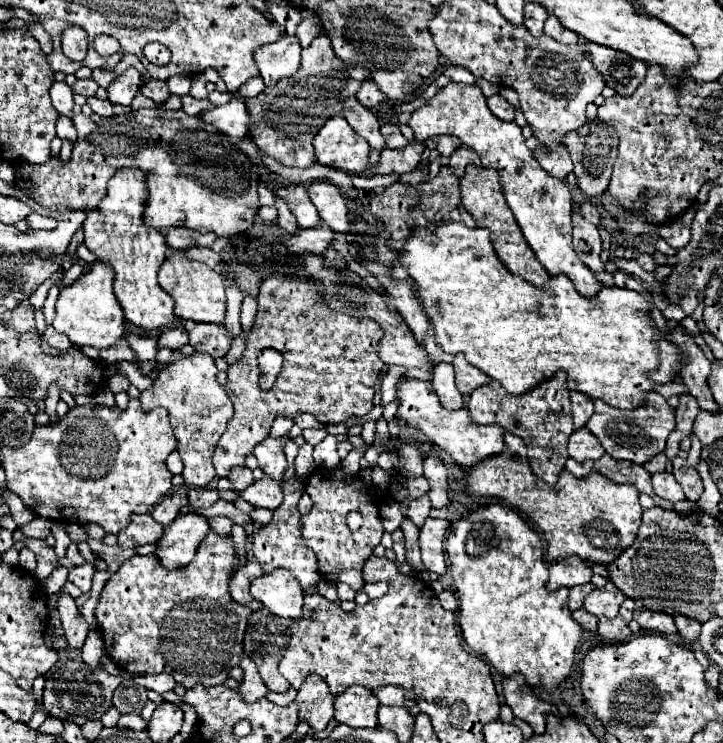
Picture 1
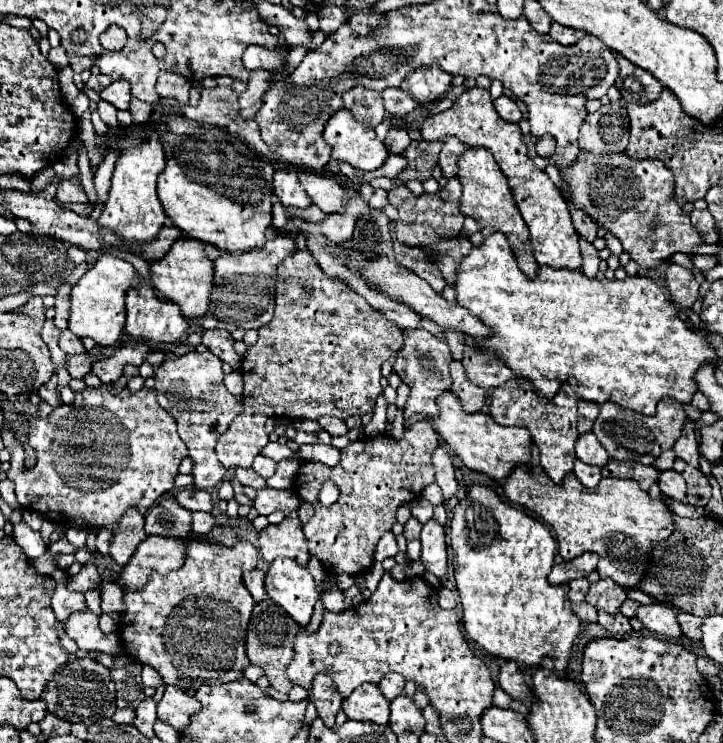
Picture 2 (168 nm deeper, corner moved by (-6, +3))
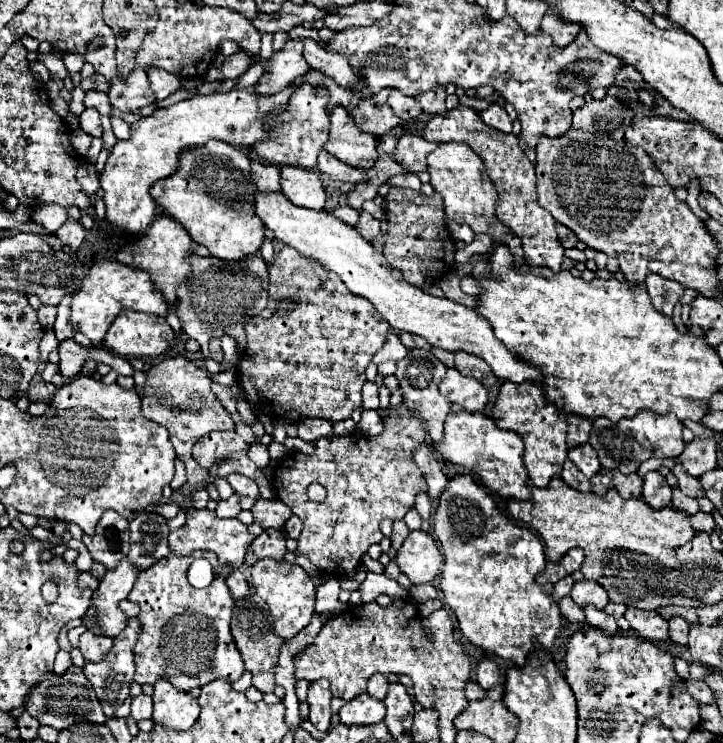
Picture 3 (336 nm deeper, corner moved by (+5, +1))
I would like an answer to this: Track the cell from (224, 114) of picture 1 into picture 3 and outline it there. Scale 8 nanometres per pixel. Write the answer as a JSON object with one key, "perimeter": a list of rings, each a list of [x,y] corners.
{"perimeter":[[[302,38],[288,40],[286,46],[280,52],[274,52],[270,58],[270,70],[260,78],[260,82],[254,86],[258,94],[274,94],[292,84],[298,76],[304,76],[308,72],[308,62],[302,56]]]}

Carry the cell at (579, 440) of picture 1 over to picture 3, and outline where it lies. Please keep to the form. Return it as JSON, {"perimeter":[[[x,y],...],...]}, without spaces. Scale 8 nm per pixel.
{"perimeter":[[[590,444],[572,448],[572,450],[568,452],[568,458],[570,458],[570,460],[578,466],[578,470],[580,470],[584,476],[588,476],[588,478],[592,478],[598,470],[602,470],[602,466],[600,466],[600,462],[598,462],[598,456],[596,456],[596,452],[594,452],[594,448],[592,448]]]}

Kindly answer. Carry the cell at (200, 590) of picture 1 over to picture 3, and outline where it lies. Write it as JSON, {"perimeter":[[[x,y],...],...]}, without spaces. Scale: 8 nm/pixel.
{"perimeter":[[[198,552],[192,556],[184,556],[184,558],[170,554],[170,556],[154,562],[148,570],[144,570],[140,574],[140,578],[136,580],[136,586],[132,588],[132,594],[128,594],[128,600],[132,600],[134,604],[138,604],[142,608],[138,614],[140,622],[142,622],[142,632],[138,636],[138,642],[134,644],[134,662],[136,662],[134,680],[138,684],[156,684],[156,680],[164,678],[164,680],[172,682],[172,686],[188,692],[188,690],[192,690],[196,686],[204,686],[216,678],[224,678],[226,682],[232,684],[246,670],[244,662],[240,658],[240,652],[236,650],[234,638],[230,634],[234,598],[230,596],[224,578],[226,578],[226,574],[232,572],[232,566],[228,566],[224,570],[224,574],[214,578],[214,582],[206,590],[198,590],[198,588],[190,586],[188,578],[186,578],[188,566],[198,556],[202,556],[202,554]]]}

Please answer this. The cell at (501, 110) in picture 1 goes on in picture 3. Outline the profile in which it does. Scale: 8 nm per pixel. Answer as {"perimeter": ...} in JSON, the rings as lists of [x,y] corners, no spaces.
{"perimeter":[[[492,102],[486,110],[482,110],[480,112],[480,118],[482,118],[482,122],[486,124],[486,126],[490,126],[490,128],[496,128],[496,130],[500,130],[500,132],[512,132],[512,120],[508,118],[508,114],[506,114],[506,110],[500,106],[500,104],[496,104],[496,102]]]}

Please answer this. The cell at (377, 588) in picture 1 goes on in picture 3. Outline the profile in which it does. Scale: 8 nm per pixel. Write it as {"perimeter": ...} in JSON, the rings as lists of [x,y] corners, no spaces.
{"perimeter":[[[368,572],[368,578],[366,578],[364,584],[360,586],[362,604],[374,602],[380,594],[390,596],[392,600],[406,600],[406,598],[408,598],[408,590],[404,590],[396,580],[390,580],[390,578],[386,578],[384,574]]]}

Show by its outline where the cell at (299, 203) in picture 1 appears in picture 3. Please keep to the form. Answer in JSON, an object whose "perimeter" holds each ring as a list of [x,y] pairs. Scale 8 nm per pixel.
{"perimeter":[[[252,160],[252,180],[262,192],[280,192],[280,170],[278,166],[266,166]]]}

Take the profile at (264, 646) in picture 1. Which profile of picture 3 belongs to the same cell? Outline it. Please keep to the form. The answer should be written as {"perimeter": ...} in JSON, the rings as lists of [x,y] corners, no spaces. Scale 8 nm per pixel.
{"perimeter":[[[250,592],[248,596],[234,602],[232,636],[234,636],[234,642],[236,642],[238,650],[240,650],[240,654],[242,654],[246,670],[252,674],[252,686],[258,688],[264,694],[274,692],[274,686],[276,686],[274,668],[278,664],[278,654],[280,654],[280,646],[284,644],[284,640],[274,634],[268,606],[258,594]]]}

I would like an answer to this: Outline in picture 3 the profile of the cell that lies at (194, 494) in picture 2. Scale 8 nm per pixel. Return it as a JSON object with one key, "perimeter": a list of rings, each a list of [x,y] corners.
{"perimeter":[[[160,502],[160,504],[156,504],[156,506],[152,508],[152,512],[160,514],[160,516],[164,516],[164,518],[174,518],[180,510],[182,510],[182,508],[180,508],[178,504],[174,504],[174,502]]]}

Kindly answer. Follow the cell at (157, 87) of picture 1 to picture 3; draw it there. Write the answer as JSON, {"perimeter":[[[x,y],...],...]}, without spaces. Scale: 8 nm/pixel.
{"perimeter":[[[160,68],[148,70],[148,78],[150,78],[152,90],[154,90],[158,100],[168,98],[170,94],[174,94],[180,88],[180,80],[174,74],[170,74],[166,70],[160,70]]]}

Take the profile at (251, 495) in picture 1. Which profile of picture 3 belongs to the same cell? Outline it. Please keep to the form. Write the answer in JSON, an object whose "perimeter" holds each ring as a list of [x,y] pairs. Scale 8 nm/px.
{"perimeter":[[[258,498],[252,508],[252,514],[254,514],[254,522],[260,524],[264,530],[268,530],[268,528],[282,530],[286,520],[292,516],[292,510],[288,506],[284,506],[284,502],[280,502],[278,498],[276,500]]]}

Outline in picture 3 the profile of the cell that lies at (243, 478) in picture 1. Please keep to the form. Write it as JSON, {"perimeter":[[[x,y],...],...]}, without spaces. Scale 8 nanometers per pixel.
{"perimeter":[[[230,474],[228,478],[228,484],[232,486],[232,490],[238,494],[238,496],[250,496],[250,498],[258,498],[258,486],[252,478],[248,476],[242,476],[242,474]]]}

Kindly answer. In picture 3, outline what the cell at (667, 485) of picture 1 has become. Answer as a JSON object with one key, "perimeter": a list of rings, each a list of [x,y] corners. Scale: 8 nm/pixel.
{"perimeter":[[[648,472],[644,476],[642,500],[656,510],[672,504],[672,488],[666,484],[666,478],[660,472]]]}

